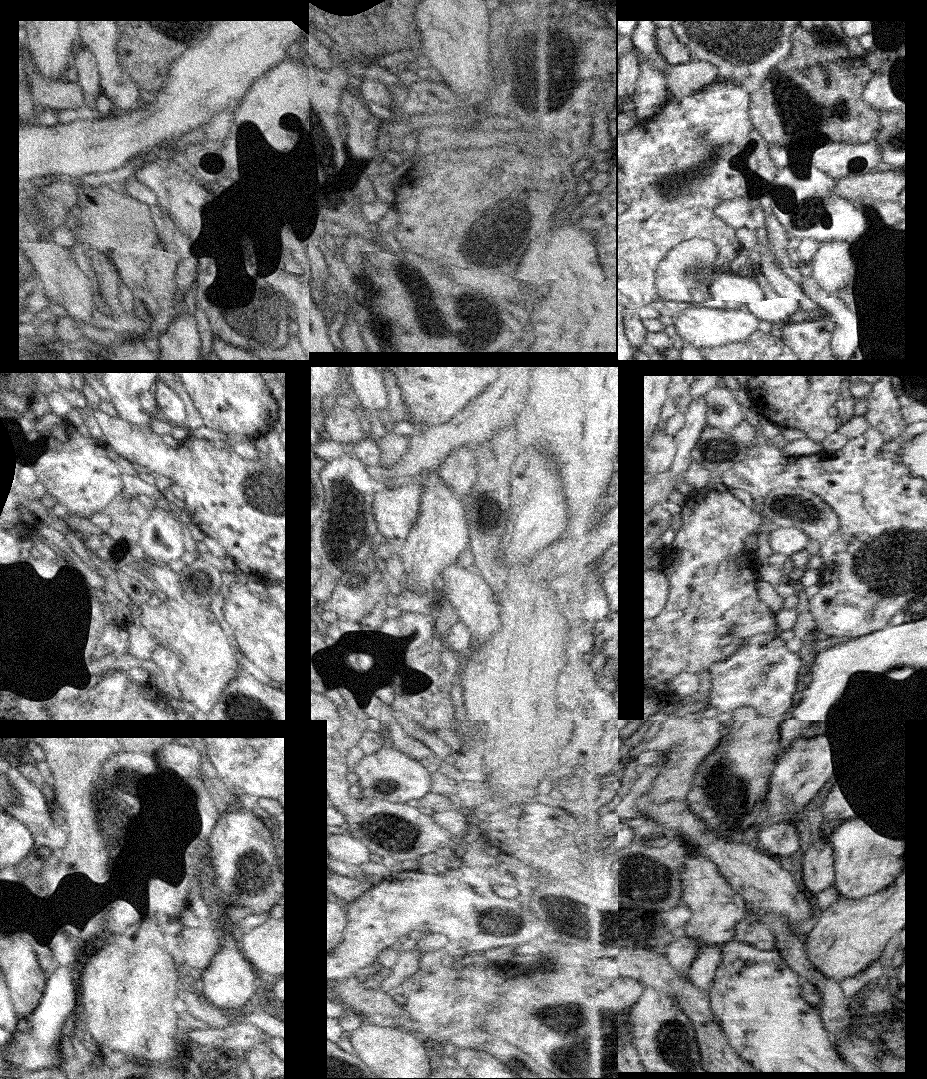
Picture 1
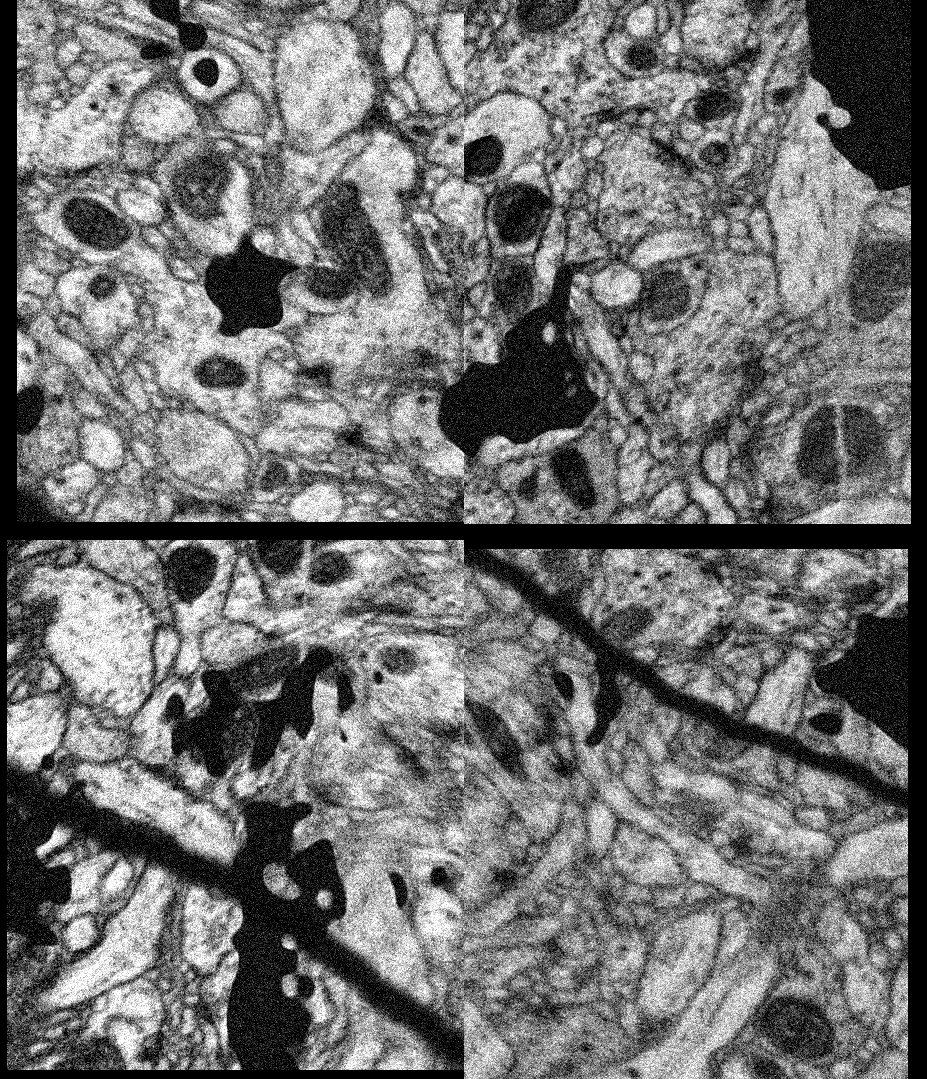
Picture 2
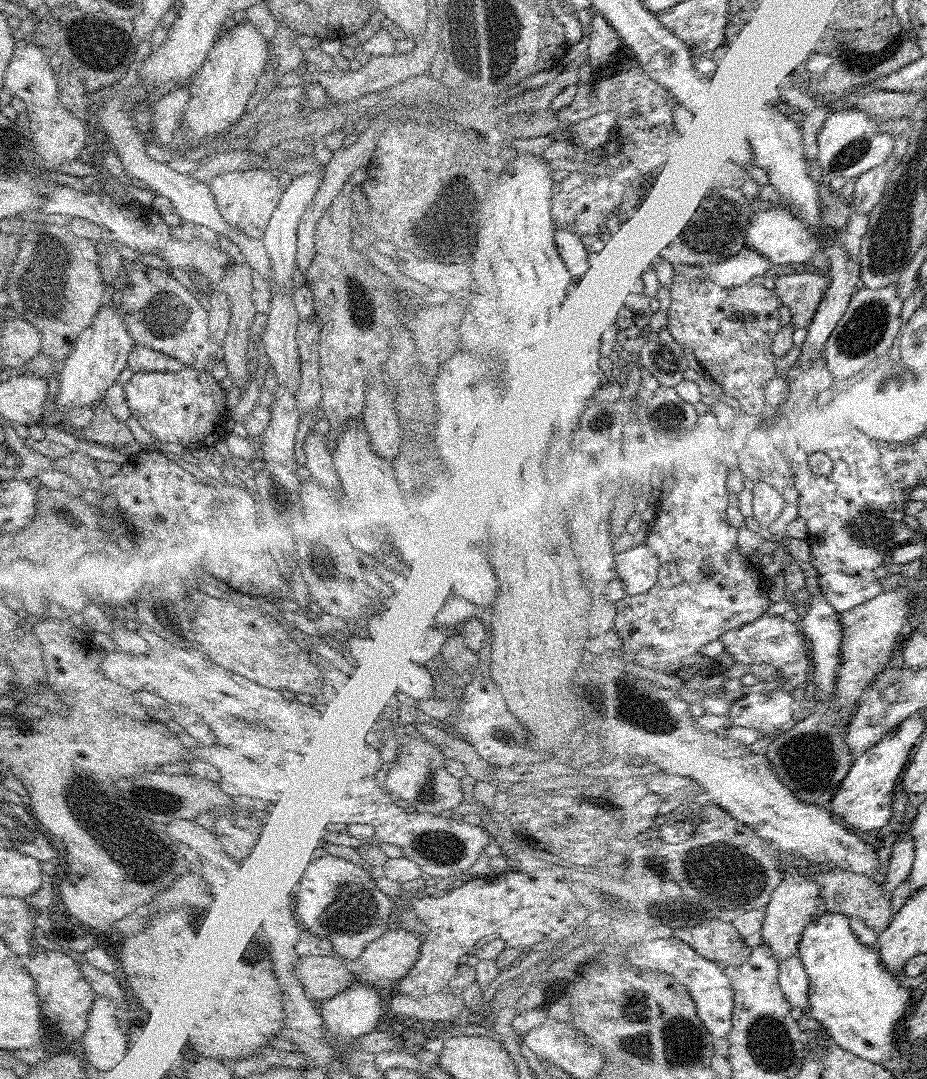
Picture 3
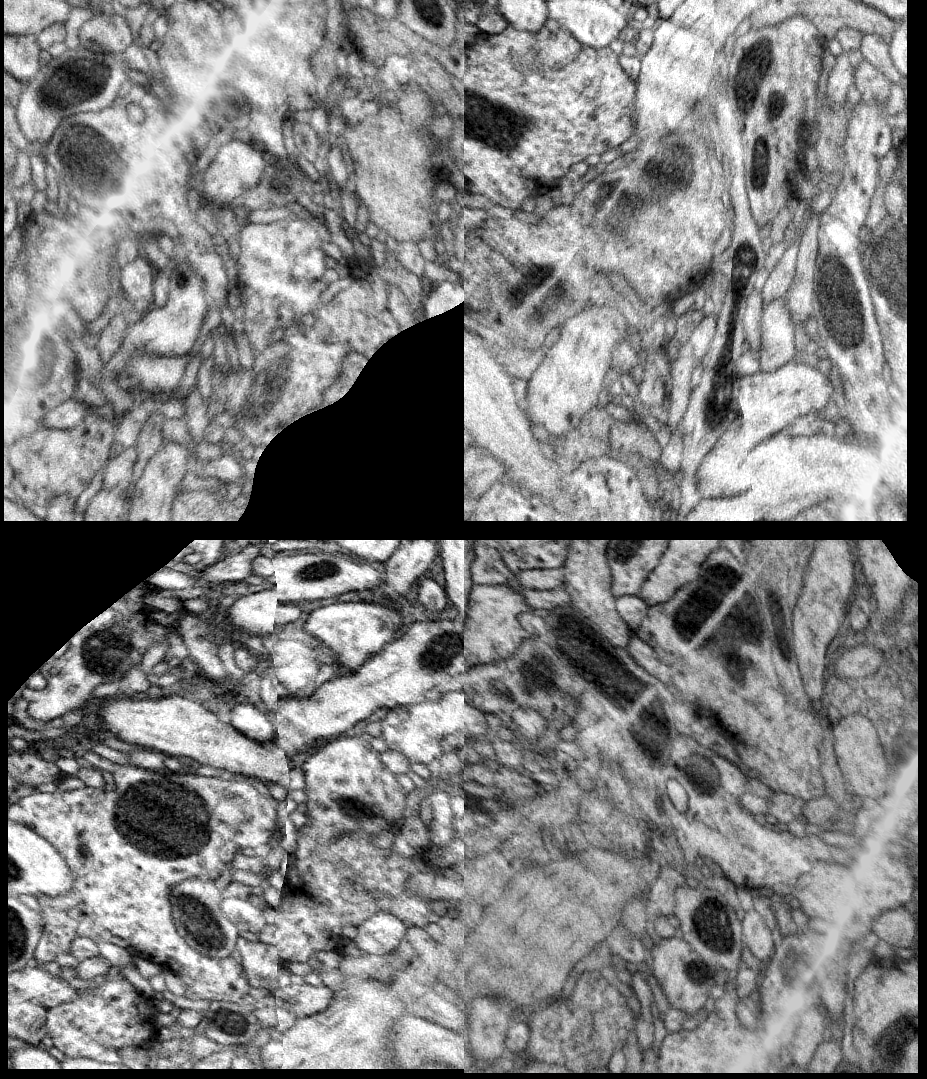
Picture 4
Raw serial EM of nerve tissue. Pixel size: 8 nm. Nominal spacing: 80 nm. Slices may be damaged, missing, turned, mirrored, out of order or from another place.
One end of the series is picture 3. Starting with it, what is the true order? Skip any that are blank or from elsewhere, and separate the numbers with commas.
3, 2, 1, 4

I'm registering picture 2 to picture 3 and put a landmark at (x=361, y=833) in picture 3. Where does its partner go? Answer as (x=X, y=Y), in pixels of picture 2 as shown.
(x=182, y=266)

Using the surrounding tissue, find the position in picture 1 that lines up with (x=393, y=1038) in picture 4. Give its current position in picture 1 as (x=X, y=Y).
(x=551, y=506)

